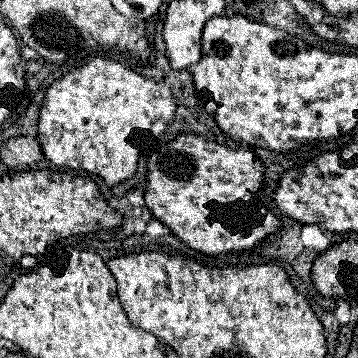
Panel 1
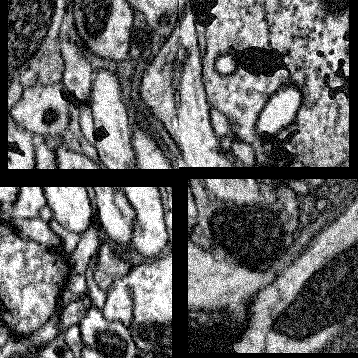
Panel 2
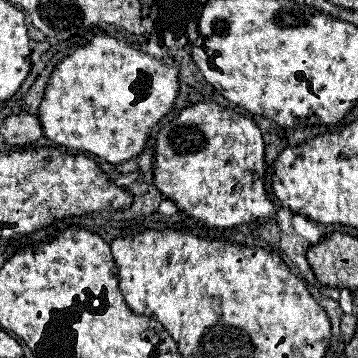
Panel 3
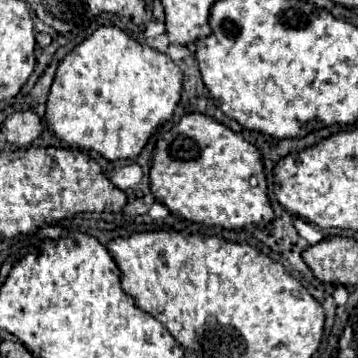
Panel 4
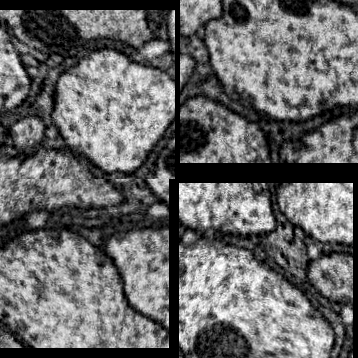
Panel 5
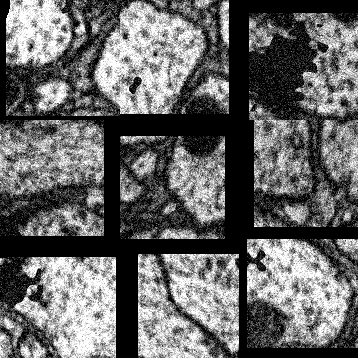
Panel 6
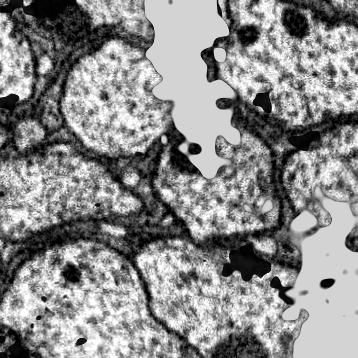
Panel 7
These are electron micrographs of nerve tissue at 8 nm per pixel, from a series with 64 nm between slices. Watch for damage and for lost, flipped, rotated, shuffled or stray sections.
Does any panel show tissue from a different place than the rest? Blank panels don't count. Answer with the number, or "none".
2

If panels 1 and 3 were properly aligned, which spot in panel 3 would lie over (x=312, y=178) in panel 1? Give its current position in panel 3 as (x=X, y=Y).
(x=302, y=160)

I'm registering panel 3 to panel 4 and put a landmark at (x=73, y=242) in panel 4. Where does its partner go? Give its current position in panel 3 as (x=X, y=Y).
(x=75, y=242)

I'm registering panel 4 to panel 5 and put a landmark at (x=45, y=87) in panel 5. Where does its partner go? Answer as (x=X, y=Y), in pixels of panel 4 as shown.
(x=50, y=74)

